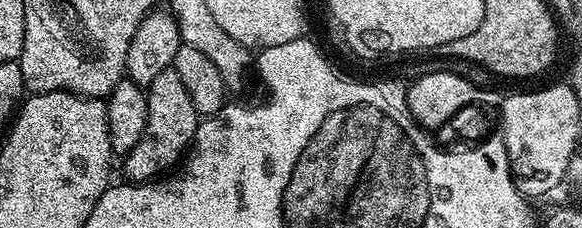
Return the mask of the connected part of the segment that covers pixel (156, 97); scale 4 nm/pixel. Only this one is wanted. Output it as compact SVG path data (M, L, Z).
M173 68L161 72L161 76L146 87L146 92L149 120L145 124L145 132L141 132L141 140L137 140L134 148L122 159L123 170L131 177L128 179L132 183L150 182L166 175L166 170L188 153L191 141L195 139L195 129L201 121L201 116L193 108L193 100L189 100L189 92L185 92L181 76L177 76Z

